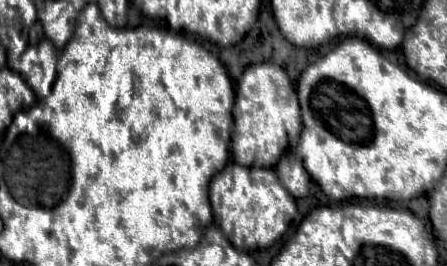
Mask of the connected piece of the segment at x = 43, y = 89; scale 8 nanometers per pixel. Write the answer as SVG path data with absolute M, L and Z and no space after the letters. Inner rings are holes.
M49 40L32 45L28 42L26 50L20 54L20 68L16 70L26 84L34 90L38 98L46 98L52 90L52 82L56 79L56 48Z

